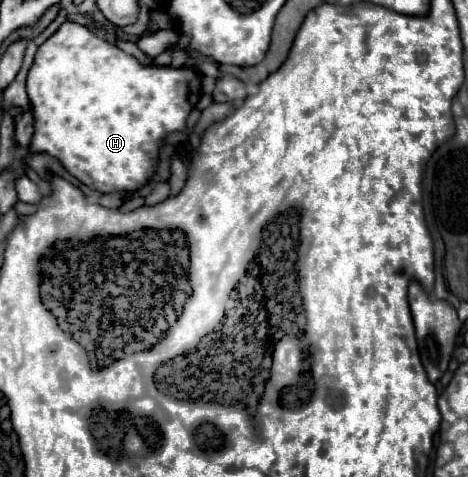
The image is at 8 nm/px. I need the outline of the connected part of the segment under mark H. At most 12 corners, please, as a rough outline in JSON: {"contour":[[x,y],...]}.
{"contour":[[78,23],[26,79],[32,151],[100,193],[154,173],[194,69],[142,67]]}

